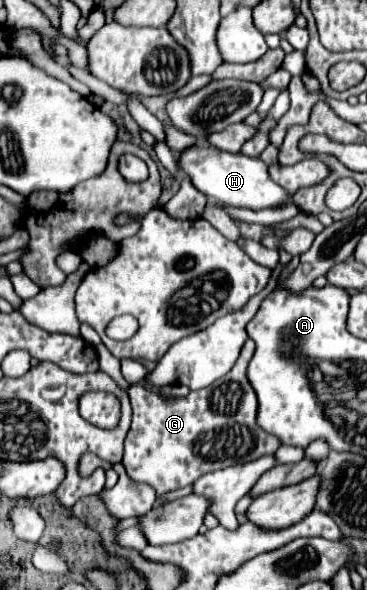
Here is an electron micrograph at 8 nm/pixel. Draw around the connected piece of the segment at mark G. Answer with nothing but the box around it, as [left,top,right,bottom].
[122,340,282,496]

